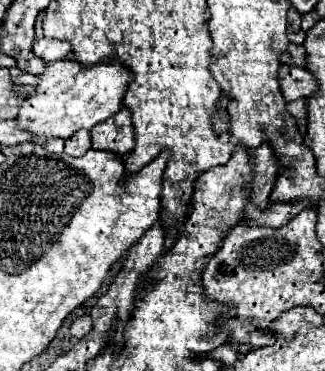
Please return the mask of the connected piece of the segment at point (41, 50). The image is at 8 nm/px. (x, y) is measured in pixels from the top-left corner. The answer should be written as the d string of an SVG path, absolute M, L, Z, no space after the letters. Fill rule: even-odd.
M40 38L34 42L34 54L38 58L42 58L44 62L52 62L52 60L62 60L64 56L68 56L72 52L68 42L62 40L54 40L54 38Z

